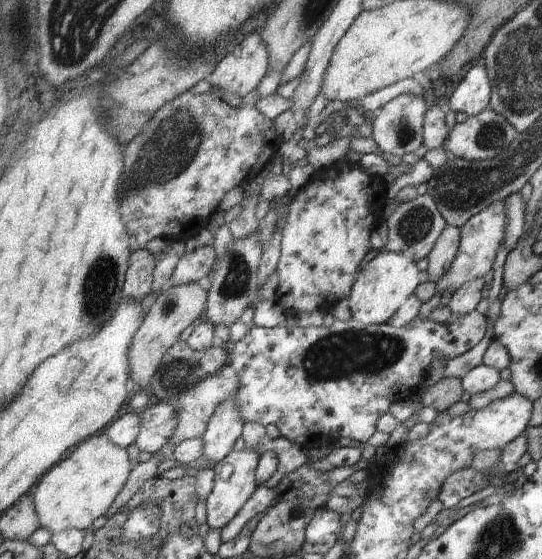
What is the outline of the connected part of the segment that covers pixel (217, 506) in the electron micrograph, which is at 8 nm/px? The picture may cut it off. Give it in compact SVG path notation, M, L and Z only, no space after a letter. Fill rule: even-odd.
M246 449L233 451L224 461L215 464L215 483L212 493L205 502L206 523L209 529L223 530L229 523L234 521L234 517L242 511L242 507L259 488L256 469L260 465L261 455L256 449Z

